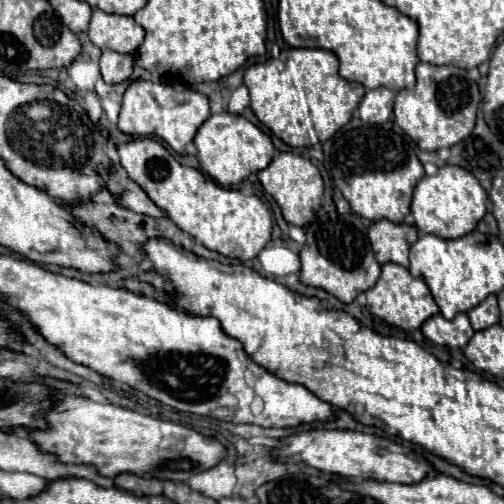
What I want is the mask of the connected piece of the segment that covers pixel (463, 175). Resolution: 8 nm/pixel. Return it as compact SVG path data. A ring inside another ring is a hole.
M445 165L437 171L437 175L423 177L417 183L411 211L419 231L437 235L441 239L457 239L475 231L477 223L487 213L487 193L469 171Z

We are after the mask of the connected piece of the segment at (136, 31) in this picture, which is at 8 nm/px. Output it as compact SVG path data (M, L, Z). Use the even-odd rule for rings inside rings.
M99 9L93 11L89 25L89 39L99 49L111 49L117 53L133 55L143 43L145 31L135 23L133 17L109 15Z

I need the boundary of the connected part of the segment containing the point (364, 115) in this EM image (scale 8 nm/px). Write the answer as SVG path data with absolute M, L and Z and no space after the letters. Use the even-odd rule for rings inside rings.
M385 87L367 91L359 103L361 121L369 125L381 125L389 121L393 115L393 99L395 99L395 93Z

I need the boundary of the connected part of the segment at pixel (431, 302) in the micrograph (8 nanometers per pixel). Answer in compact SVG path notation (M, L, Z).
M385 263L381 267L379 281L375 283L375 287L365 291L365 295L367 295L369 311L373 315L387 321L389 325L395 325L395 327L401 327L401 329L407 329L407 331L419 329L429 317L439 313L439 307L437 307L431 291L427 289L425 281L411 277L411 273L405 267L395 265L395 263Z

